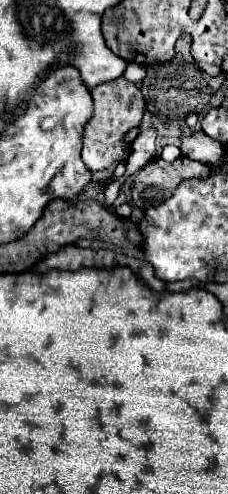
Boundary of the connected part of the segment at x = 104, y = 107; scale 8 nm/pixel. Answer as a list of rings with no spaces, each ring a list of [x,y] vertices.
[[[123,77],[97,85],[91,91],[91,97],[93,97],[95,109],[93,109],[93,117],[87,121],[85,131],[83,131],[83,163],[91,171],[101,171],[101,169],[107,169],[113,161],[121,161],[129,155],[129,149],[123,143],[123,135],[131,127],[139,125],[143,117],[145,101],[143,101],[139,87],[129,83]]]

